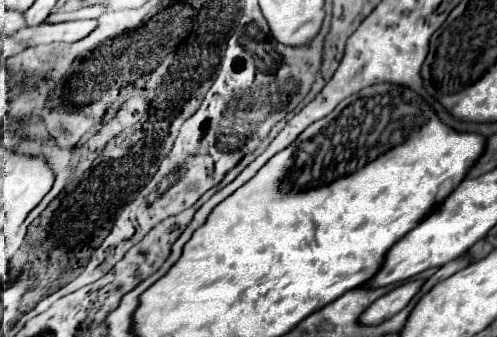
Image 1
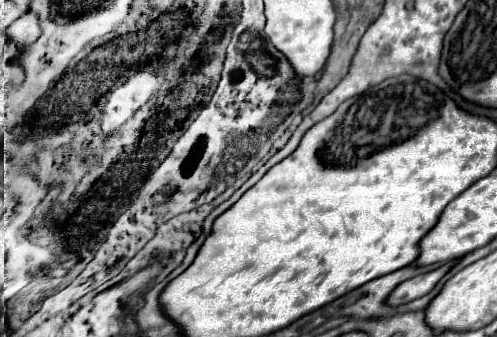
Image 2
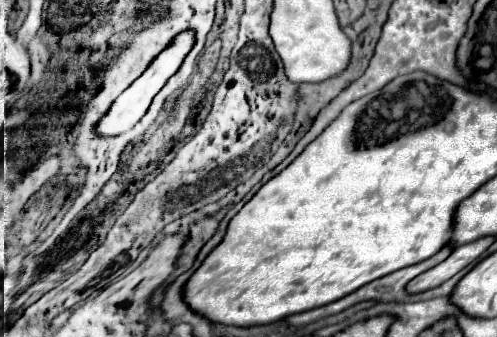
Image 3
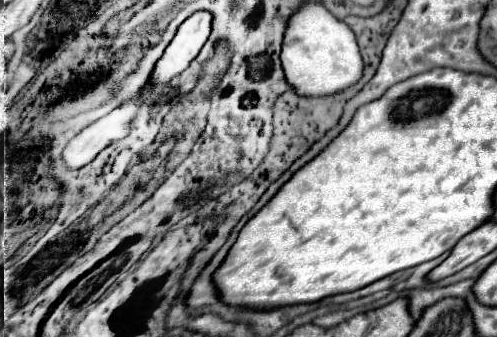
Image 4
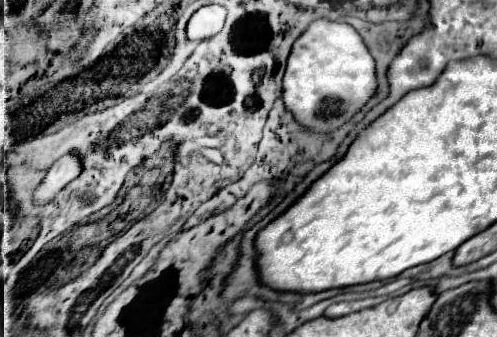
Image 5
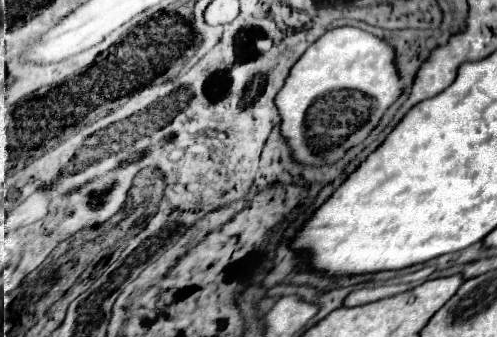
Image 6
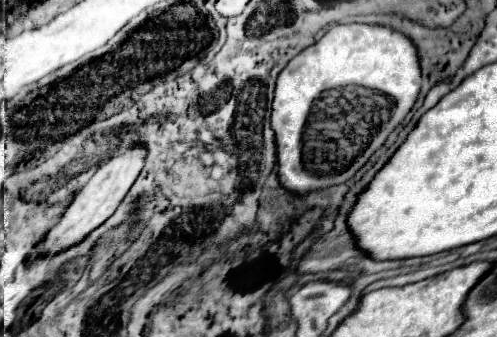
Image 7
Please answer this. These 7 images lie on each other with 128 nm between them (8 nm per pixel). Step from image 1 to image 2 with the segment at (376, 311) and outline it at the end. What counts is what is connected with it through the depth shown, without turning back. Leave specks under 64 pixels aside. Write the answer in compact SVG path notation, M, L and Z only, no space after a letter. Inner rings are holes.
M450 260L448 264L432 270L432 272L424 272L424 274L418 274L406 282L402 282L400 286L396 286L396 290L388 296L388 304L390 306L400 306L404 302L410 302L414 298L420 298L424 294L428 294L436 284L438 280L456 264L458 260Z

